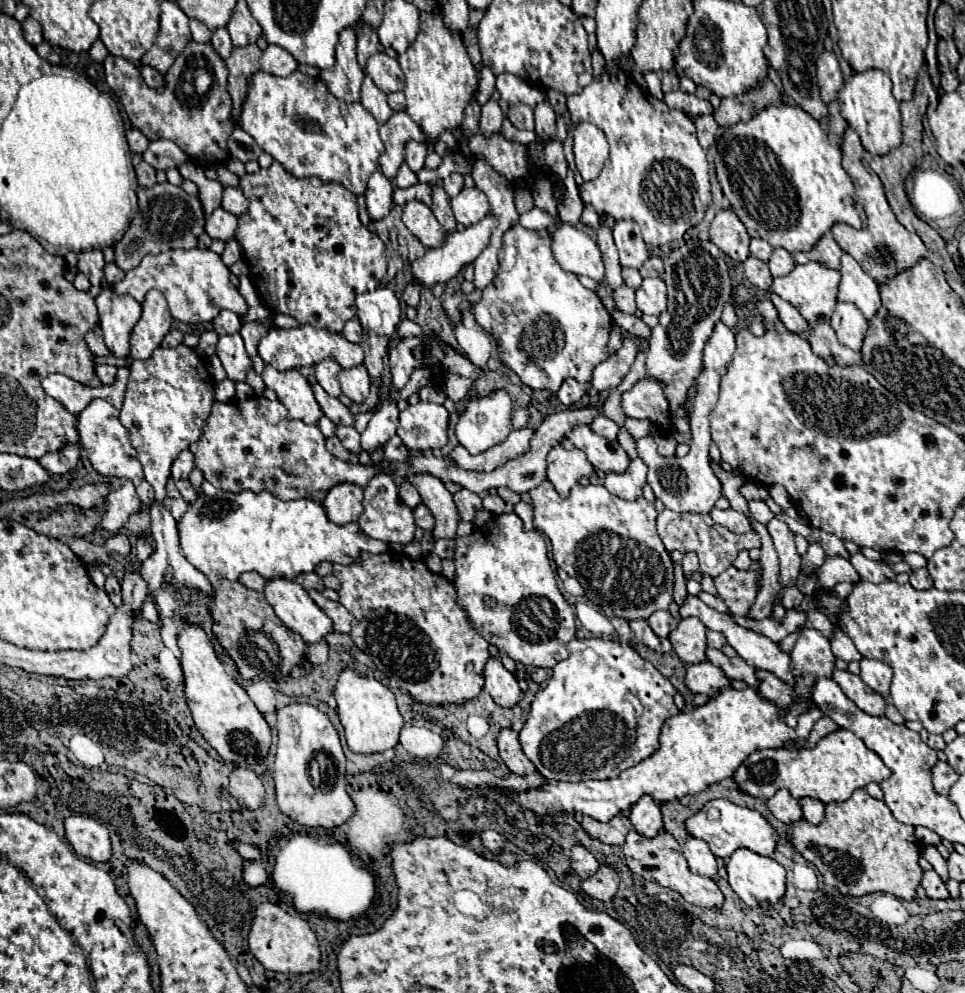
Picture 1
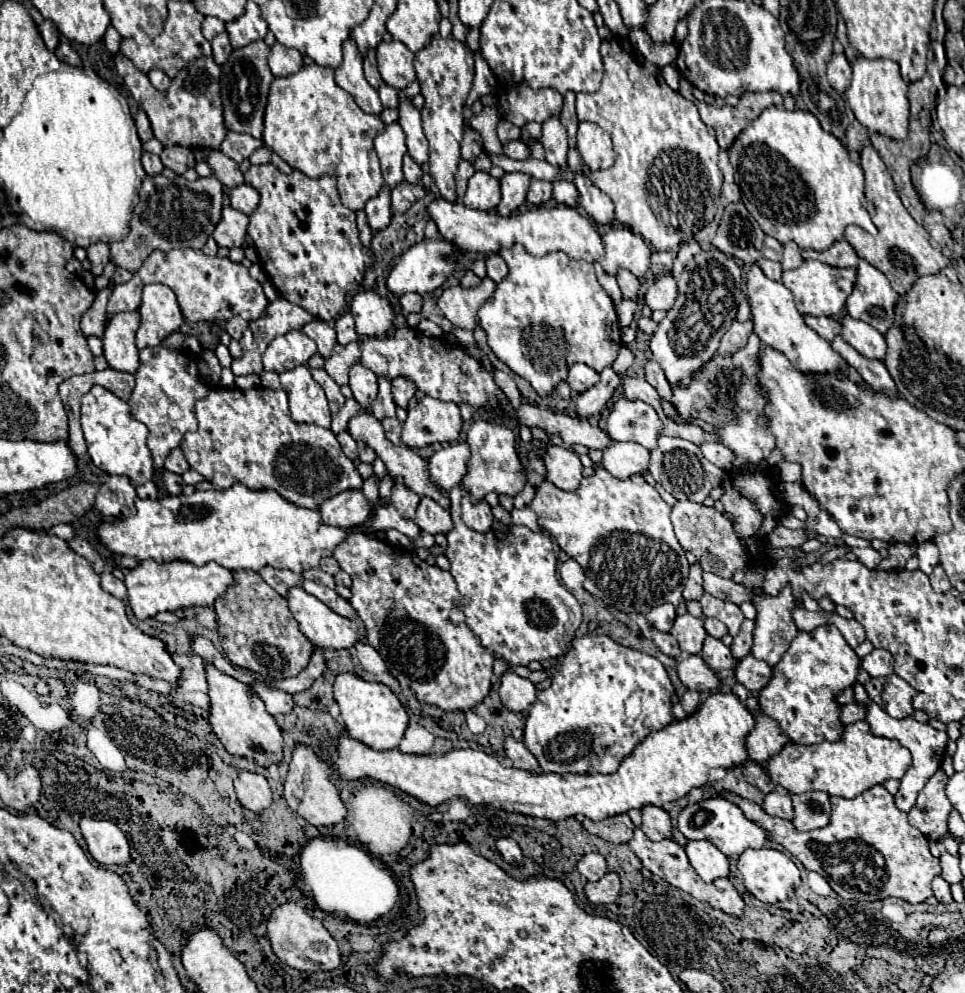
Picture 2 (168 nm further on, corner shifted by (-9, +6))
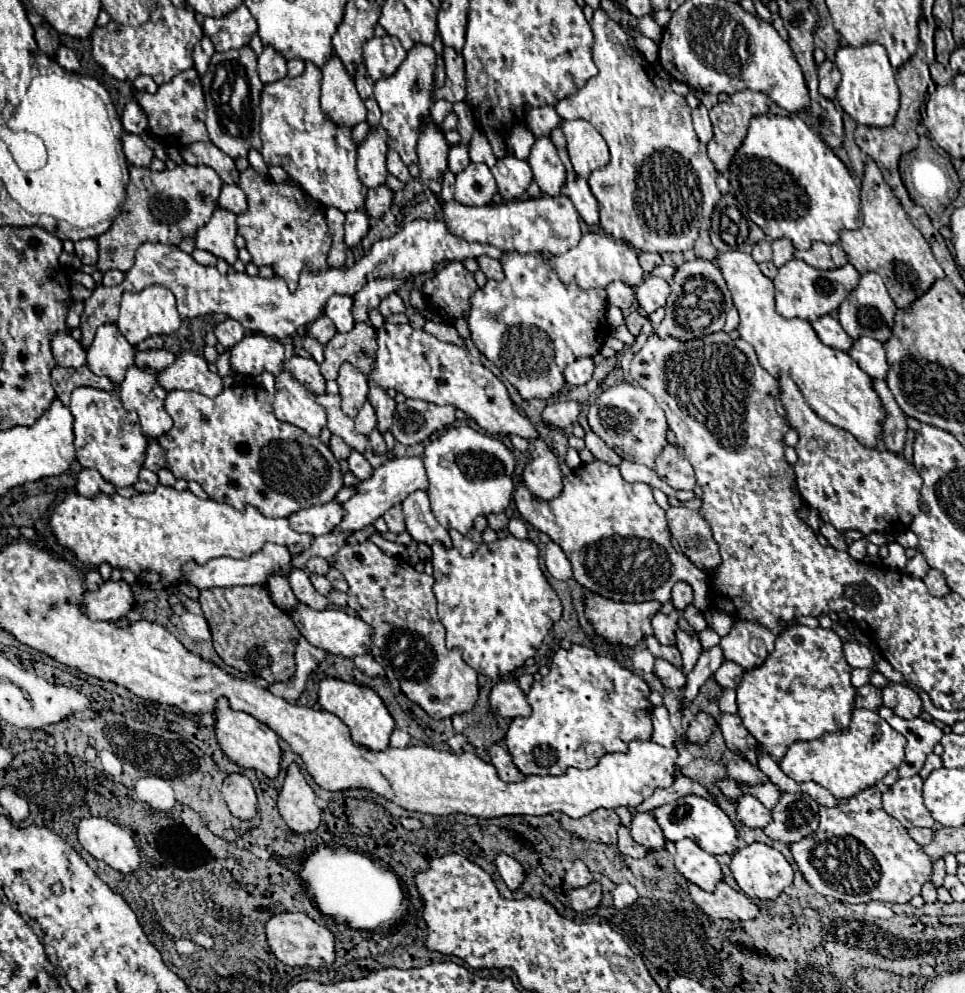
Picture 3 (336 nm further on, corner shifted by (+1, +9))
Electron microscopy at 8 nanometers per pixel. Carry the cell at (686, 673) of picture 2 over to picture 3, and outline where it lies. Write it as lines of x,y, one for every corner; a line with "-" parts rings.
656,658
654,674
660,678
664,688
670,688
670,690
684,688
684,684
686,684
686,674
662,658

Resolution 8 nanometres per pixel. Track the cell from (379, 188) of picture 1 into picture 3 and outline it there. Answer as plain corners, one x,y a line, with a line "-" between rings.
348,212
344,222
344,242
348,248
354,248
360,244
360,240
368,234
368,216
366,212

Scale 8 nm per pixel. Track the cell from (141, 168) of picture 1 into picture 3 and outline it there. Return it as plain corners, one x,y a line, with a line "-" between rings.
122,134
122,148
124,148
124,156
130,164
134,166
150,166
150,160
154,158
152,150
142,142
140,136
136,134

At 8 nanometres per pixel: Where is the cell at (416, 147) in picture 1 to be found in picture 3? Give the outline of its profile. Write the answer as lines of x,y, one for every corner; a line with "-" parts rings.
414,44
408,50
408,56
400,68
374,84
374,98
382,110
382,128
388,134
388,146
394,148
404,164
418,162
416,142
422,132
422,126
430,120
430,108
434,104
434,70
436,70
436,52
432,46

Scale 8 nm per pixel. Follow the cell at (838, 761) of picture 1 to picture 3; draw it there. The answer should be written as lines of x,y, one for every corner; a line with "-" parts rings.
854,710
852,722
846,730
824,734
810,742
794,742
788,748
788,754
780,760
782,770
796,782
814,780
830,790
838,800
848,800
860,790
874,786
888,772
896,770
904,762
906,740
896,732
878,712
872,710

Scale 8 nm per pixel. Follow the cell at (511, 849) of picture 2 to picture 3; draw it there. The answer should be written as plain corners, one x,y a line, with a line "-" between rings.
498,854
498,872
500,872
502,880
506,882
506,886
512,892
516,892
522,886
522,882
524,882
522,866
514,858
510,858
506,854

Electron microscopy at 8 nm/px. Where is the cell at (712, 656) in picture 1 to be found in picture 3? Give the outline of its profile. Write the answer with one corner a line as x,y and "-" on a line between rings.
676,628
676,648
682,652
682,660
684,660
684,672
690,672
698,660
698,656
702,654
702,646
698,638
688,636
684,630

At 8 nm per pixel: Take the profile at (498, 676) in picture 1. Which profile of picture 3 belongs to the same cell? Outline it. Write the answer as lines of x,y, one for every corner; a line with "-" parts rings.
512,678
502,680
492,688
490,706
502,718
518,718
518,716
528,716
532,712
530,704
526,702
526,694

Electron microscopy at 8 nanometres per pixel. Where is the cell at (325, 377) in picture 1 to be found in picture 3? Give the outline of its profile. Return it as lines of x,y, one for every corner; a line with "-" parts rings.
356,324
352,332
336,334
324,348
326,360
320,364
320,372
326,380
336,380
338,368
344,362
354,364
370,378
376,358
376,330
370,324

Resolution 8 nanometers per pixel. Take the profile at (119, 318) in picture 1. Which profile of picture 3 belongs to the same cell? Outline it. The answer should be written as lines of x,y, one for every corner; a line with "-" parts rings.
106,324
98,328
88,352
86,366
96,376
108,376
114,384
114,392
120,392
120,384
126,376
126,370
134,364
134,346
120,334
116,324

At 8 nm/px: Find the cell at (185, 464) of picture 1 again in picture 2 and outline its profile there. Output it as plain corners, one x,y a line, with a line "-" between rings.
174,449
168,455
168,459
164,463
164,469
166,471
172,471
172,473
178,473
178,475
182,475
182,473
186,473
190,469
190,465
186,463
186,457
182,455
182,449

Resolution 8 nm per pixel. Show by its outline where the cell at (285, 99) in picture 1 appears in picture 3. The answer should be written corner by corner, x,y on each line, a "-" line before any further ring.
312,62
306,64
304,72
296,78
282,78
278,82
266,84
262,90
262,122
260,122
260,138
262,138
262,158
268,166
282,166
294,182
304,188
314,200
322,206
334,206
344,214
350,210
364,210
364,200
368,188
358,180
356,174
356,146
352,144
350,130
330,124
320,110
320,86
322,72

